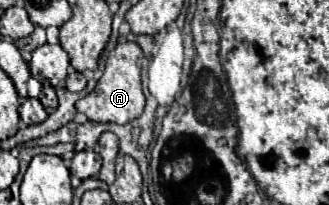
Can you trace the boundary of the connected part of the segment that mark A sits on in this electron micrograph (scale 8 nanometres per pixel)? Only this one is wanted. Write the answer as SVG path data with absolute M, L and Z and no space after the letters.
M124 42L124 44L118 44L108 60L106 60L106 70L102 74L102 78L98 80L96 88L86 94L82 100L78 100L76 104L76 110L86 114L92 122L100 122L100 124L106 124L106 122L114 122L114 124L126 124L134 118L138 118L142 112L144 112L144 104L146 104L146 98L144 98L144 92L142 92L142 82L140 82L140 64L142 62L142 50L138 44L134 42Z

